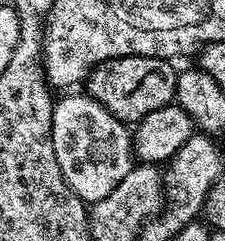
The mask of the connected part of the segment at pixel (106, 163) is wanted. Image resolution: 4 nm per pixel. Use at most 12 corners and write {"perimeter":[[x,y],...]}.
{"perimeter":[[93,96],[52,106],[54,154],[91,206],[134,166],[134,136]]}

